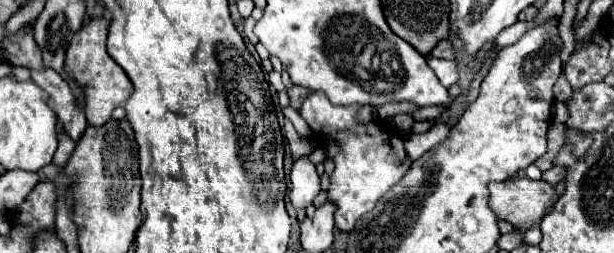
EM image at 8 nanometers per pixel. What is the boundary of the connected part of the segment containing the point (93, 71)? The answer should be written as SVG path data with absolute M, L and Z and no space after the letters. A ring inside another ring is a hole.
M99 16L99 18L93 18L89 24L85 24L73 36L67 48L67 58L65 58L65 68L69 70L71 78L75 78L87 94L85 114L91 126L105 124L111 118L111 112L131 96L131 80L123 72L123 68L117 66L117 62L107 54L107 48L105 48L109 22L111 22L109 18Z

